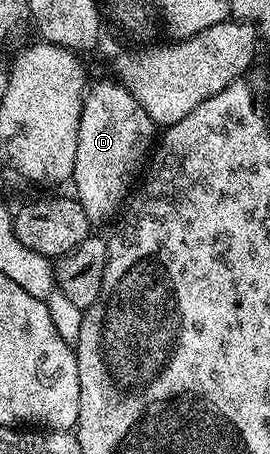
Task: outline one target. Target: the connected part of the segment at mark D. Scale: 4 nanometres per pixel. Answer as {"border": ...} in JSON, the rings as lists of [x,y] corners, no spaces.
{"border":[[[112,79],[94,82],[88,88],[83,99],[77,161],[71,179],[77,191],[75,197],[93,225],[112,218],[113,221],[122,210],[152,150],[155,141],[153,130],[155,124],[145,113],[144,107],[121,83]]]}

